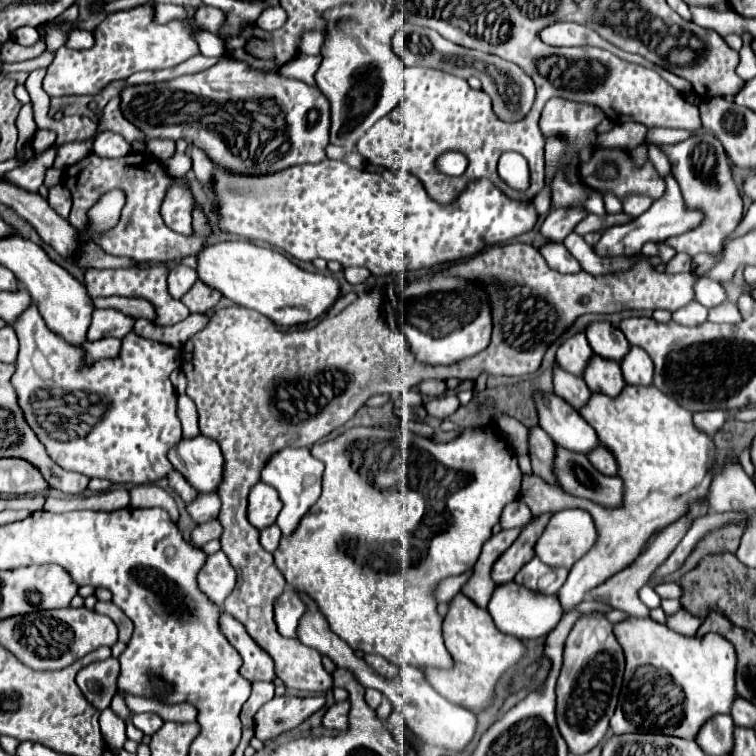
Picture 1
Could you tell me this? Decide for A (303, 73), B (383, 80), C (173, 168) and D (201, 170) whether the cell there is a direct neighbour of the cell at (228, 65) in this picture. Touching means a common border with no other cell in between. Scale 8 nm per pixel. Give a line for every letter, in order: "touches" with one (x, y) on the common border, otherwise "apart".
A: touches (296, 79)
B: touches (329, 110)
C: touches (184, 139)
D: touches (204, 151)

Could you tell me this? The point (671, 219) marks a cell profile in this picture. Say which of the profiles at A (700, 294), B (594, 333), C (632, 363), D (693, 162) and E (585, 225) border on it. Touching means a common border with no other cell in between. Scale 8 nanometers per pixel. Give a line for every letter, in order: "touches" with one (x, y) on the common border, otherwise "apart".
A: apart
B: apart
C: apart
D: touches (687, 206)
E: touches (617, 225)

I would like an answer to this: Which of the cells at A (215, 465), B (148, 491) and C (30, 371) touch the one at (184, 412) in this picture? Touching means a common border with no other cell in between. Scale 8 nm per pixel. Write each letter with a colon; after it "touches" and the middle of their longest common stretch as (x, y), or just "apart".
A: touches (192, 436)
B: apart
C: touches (177, 415)

